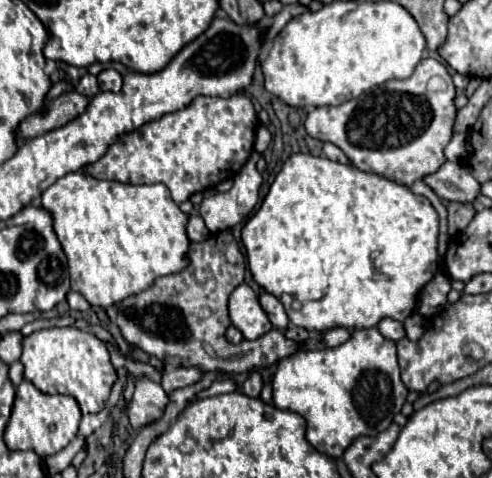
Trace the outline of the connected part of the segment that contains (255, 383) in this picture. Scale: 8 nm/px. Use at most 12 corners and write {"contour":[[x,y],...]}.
{"contour":[[259,371],[249,373],[243,383],[247,397],[259,397],[263,387]]}

